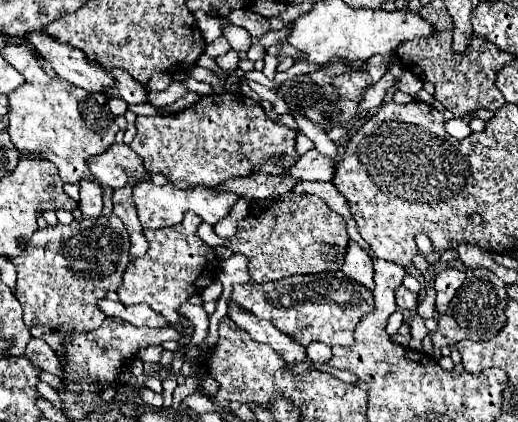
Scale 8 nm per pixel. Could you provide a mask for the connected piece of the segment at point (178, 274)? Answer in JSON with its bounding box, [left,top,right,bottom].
[116,213,219,323]

